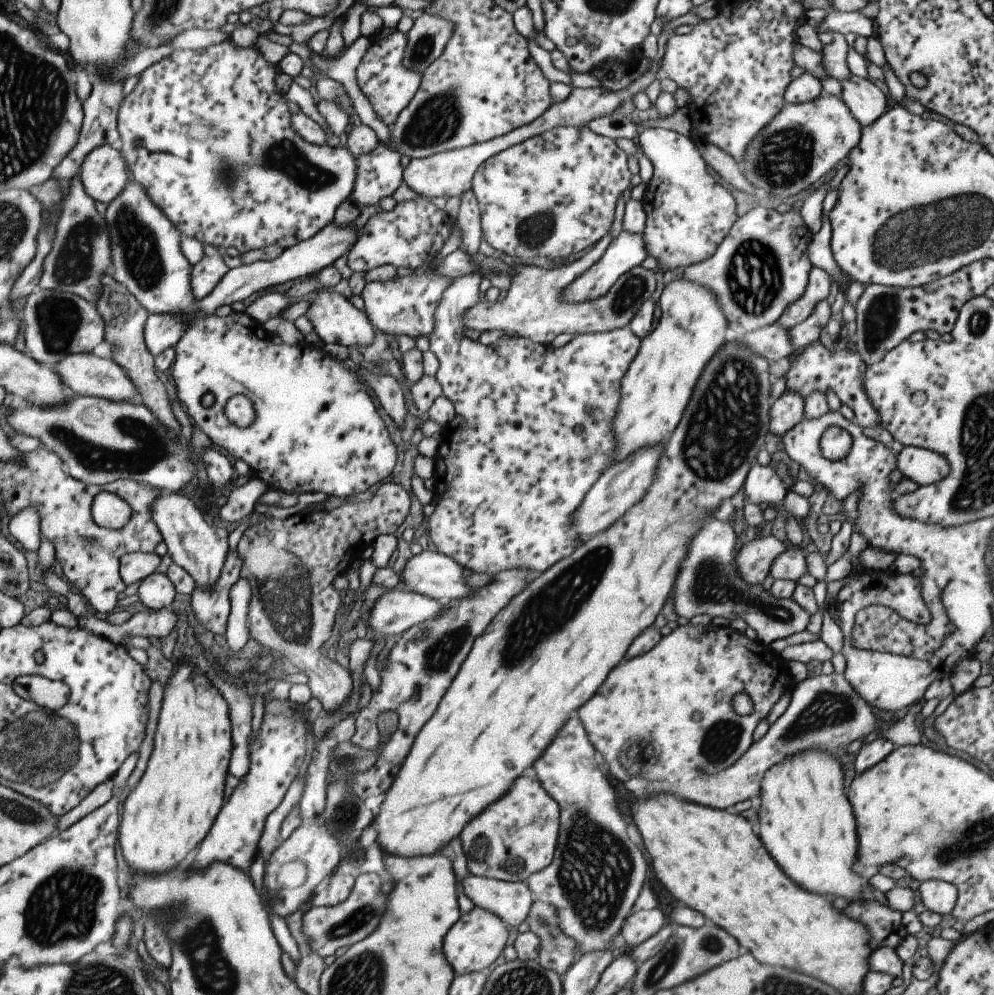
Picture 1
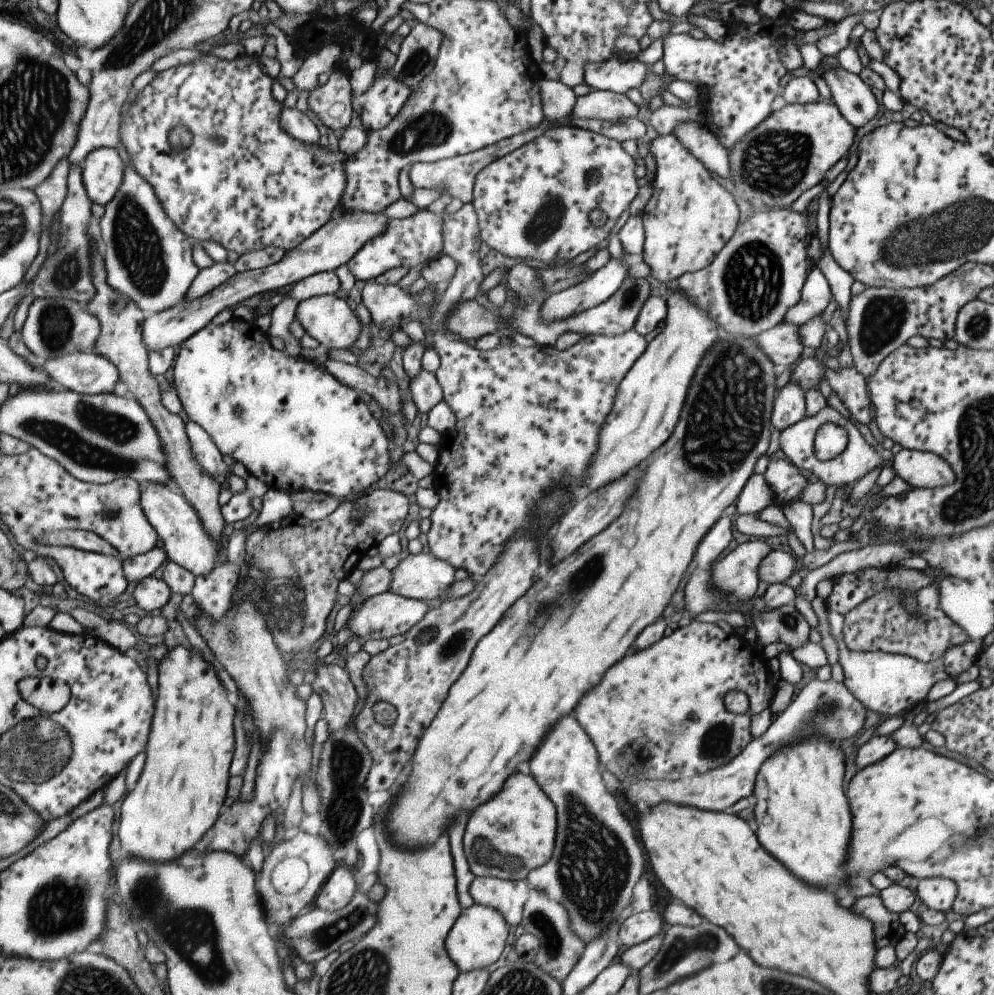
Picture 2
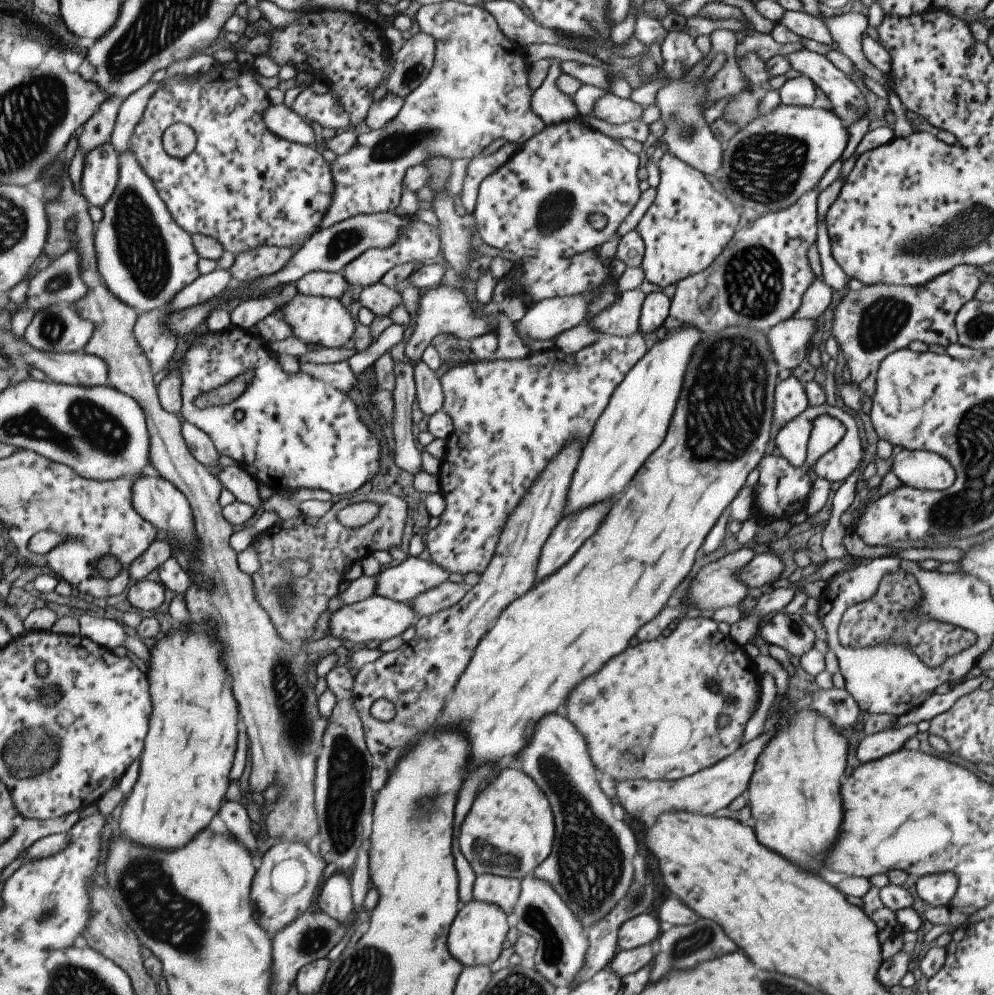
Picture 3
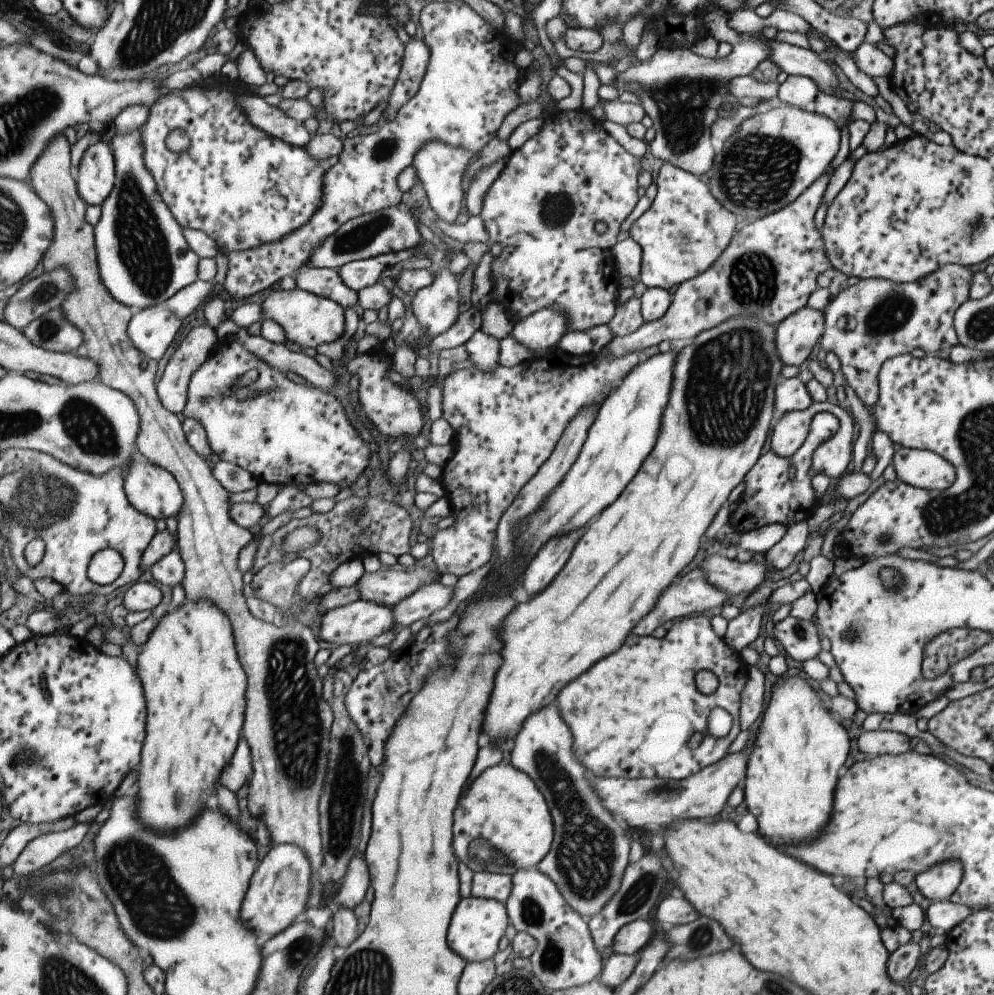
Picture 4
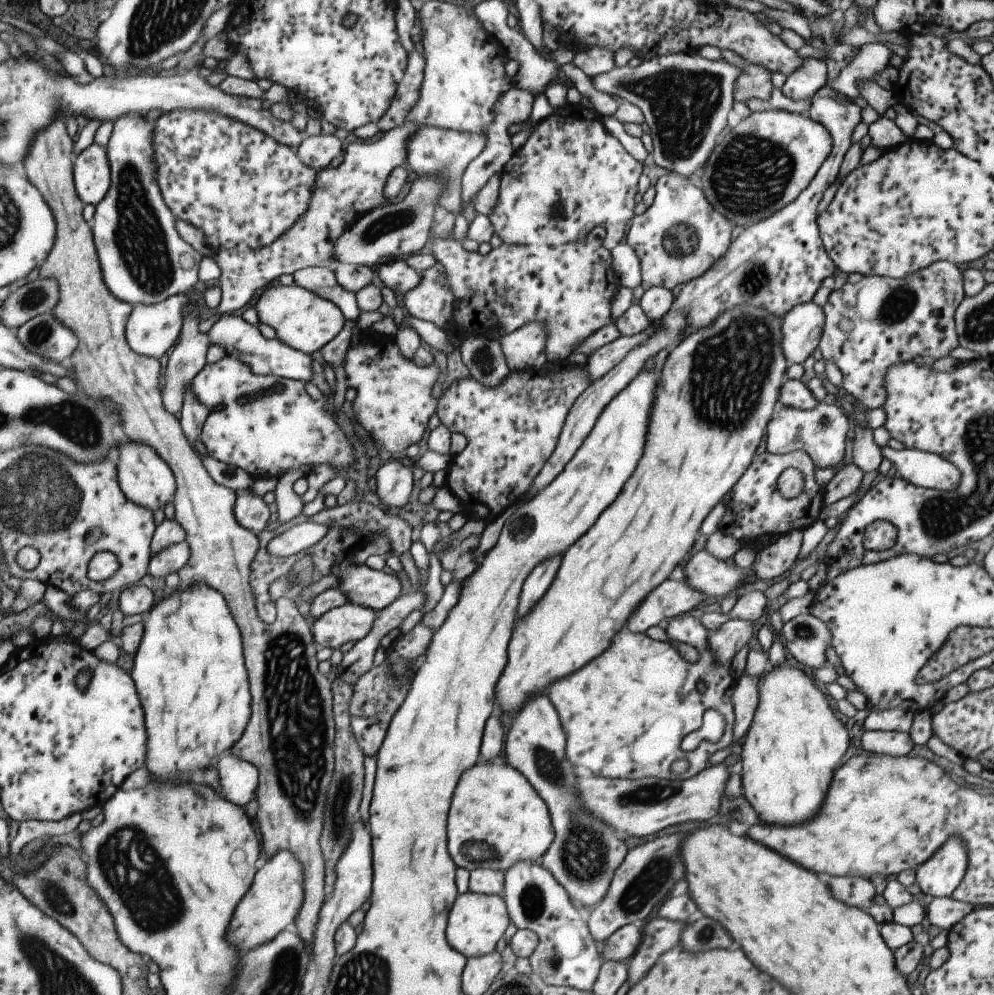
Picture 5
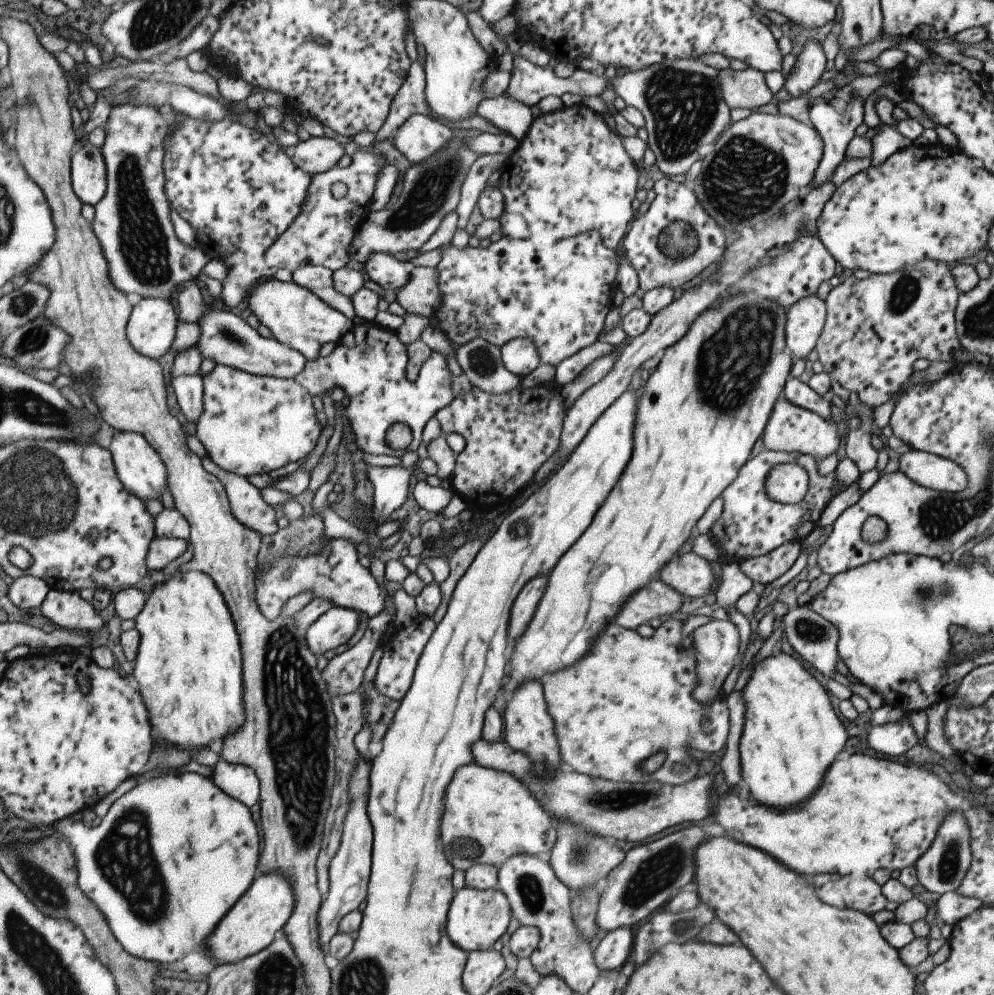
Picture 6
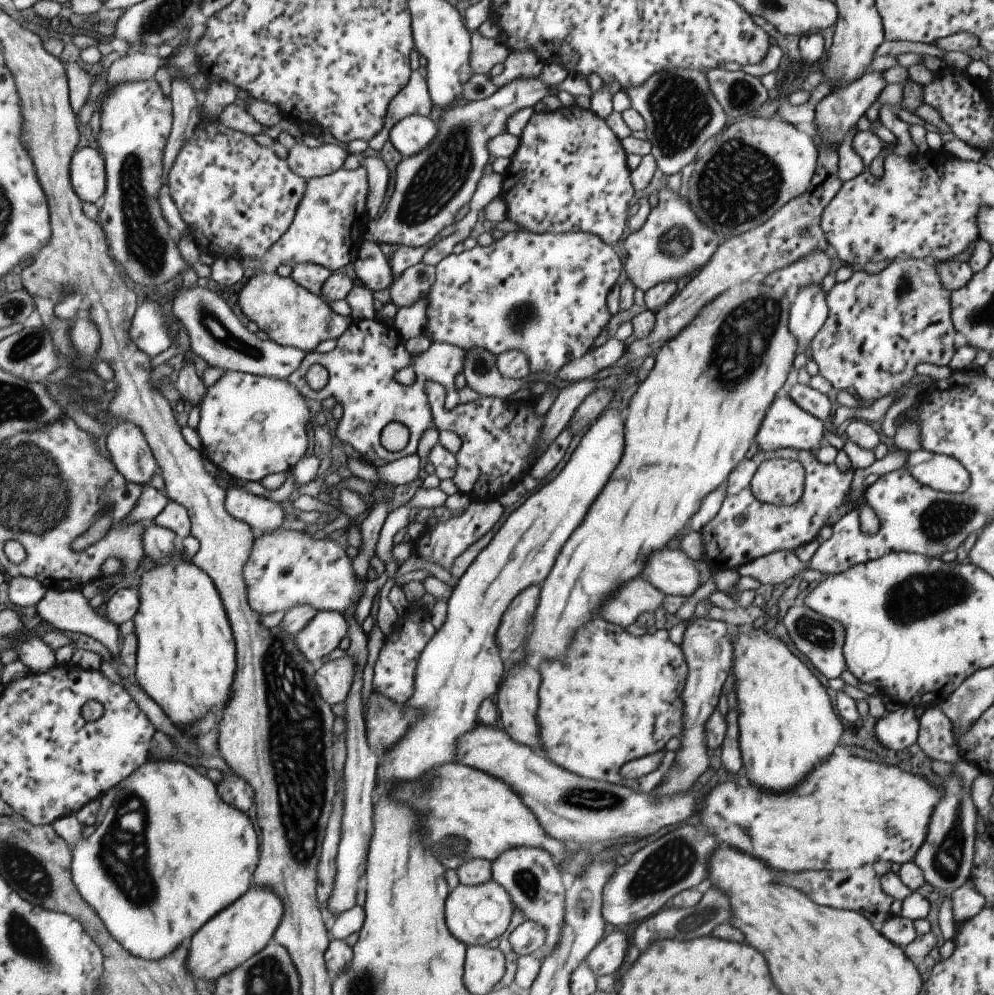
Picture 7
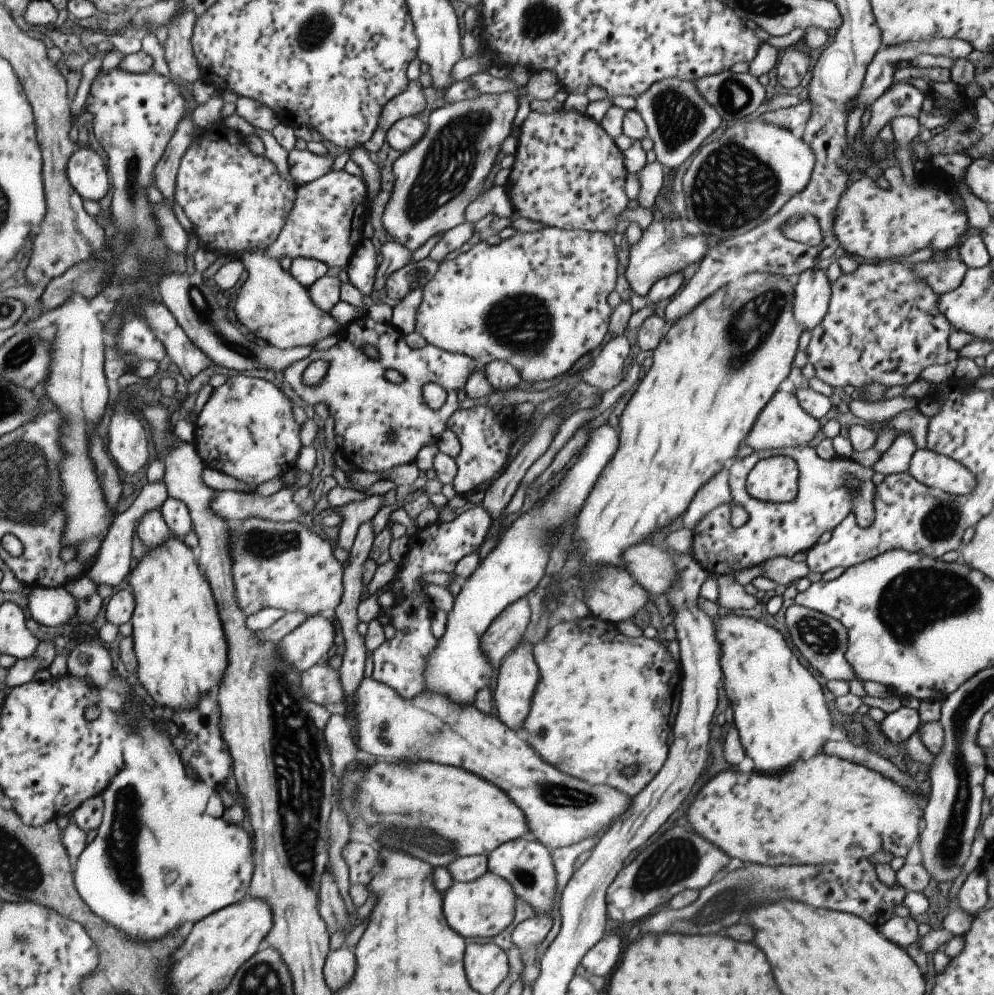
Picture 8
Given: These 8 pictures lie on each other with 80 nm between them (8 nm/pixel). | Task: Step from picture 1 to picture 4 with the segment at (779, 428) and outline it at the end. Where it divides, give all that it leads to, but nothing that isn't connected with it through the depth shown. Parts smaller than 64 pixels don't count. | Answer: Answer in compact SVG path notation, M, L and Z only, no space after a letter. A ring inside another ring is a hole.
M797 377L781 378L774 390L774 408L777 414L802 411L813 402L805 385Z

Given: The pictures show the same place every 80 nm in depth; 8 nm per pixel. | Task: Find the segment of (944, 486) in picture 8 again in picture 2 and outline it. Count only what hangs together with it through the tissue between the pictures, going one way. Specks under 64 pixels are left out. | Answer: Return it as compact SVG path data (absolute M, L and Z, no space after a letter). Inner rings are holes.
M901 449L893 455L893 472L910 487L931 490L950 485L955 480L951 467L929 451Z

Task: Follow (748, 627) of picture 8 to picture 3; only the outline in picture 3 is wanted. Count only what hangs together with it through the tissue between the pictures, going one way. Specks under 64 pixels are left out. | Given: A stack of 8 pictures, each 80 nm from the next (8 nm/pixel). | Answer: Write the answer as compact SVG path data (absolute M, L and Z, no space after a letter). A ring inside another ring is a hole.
M809 707L797 711L788 709L779 722L783 723L764 744L756 758L749 782L746 786L751 816L755 820L757 842L769 850L775 850L783 858L797 866L807 868L807 864L819 866L819 854L825 852L837 838L841 824L841 798L839 798L839 776L843 774L847 760L847 743L841 733L823 715L811 711Z

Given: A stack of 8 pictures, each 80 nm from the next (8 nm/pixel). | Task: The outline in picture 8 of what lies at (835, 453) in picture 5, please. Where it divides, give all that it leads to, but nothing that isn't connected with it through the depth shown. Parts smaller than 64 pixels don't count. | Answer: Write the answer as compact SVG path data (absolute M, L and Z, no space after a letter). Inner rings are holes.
M775 391L761 409L741 444L753 451L775 451L787 446L806 445L821 426L797 403L794 392Z

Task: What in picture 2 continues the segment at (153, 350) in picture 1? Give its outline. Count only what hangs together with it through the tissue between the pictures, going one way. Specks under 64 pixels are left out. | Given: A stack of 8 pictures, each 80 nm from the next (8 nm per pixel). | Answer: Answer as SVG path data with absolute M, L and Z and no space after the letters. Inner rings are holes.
M361 211L331 217L321 228L311 236L302 240L294 249L284 251L278 263L264 269L253 269L235 273L231 278L219 283L212 291L192 301L181 301L158 313L146 314L141 323L143 344L147 350L159 350L165 347L177 346L199 329L211 323L211 319L219 312L228 309L233 304L239 304L253 294L265 292L280 292L281 288L303 281L312 274L323 271L333 271L339 268L372 238L385 232L388 218L383 213L362 213Z

